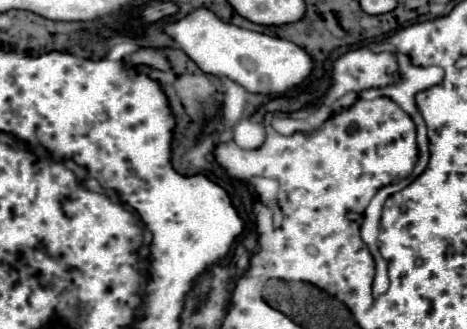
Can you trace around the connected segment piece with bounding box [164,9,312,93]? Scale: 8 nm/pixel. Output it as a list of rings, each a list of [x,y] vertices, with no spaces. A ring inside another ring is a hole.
[[[196,9],[178,21],[168,21],[164,29],[204,73],[224,75],[250,93],[284,93],[300,85],[312,69],[312,59],[298,45],[224,23],[210,9]]]

